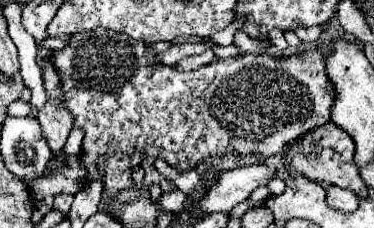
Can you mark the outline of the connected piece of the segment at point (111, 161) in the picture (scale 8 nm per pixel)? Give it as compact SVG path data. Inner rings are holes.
M97 28L97 30L85 30L85 32L75 32L75 36L69 36L67 40L67 46L63 50L55 50L53 56L51 56L51 62L53 62L53 68L57 70L59 74L59 80L61 80L61 92L63 92L63 106L71 112L73 116L73 126L83 130L85 136L83 136L83 144L81 144L81 164L83 168L87 170L87 178L85 178L85 186L93 180L103 180L103 198L105 200L115 200L117 196L123 198L121 194L127 194L125 190L133 190L135 184L131 182L129 178L129 172L131 172L131 166L143 166L147 172L145 172L145 188L139 190L139 192L145 192L149 186L153 184L161 184L161 190L167 194L171 190L177 190L175 184L171 184L167 178L163 178L157 168L153 166L153 160L155 158L163 158L171 168L179 170L179 172L187 172L187 170L193 170L197 164L203 164L207 158L211 156L221 156L225 154L227 150L235 150L239 152L241 156L247 156L247 154L259 154L261 158L271 158L271 156L277 156L281 154L287 144L291 140L295 140L295 136L303 136L305 132L329 122L331 118L331 106L333 106L333 98L335 98L335 86L329 82L329 76L327 76L327 70L325 70L325 54L319 46L313 46L313 48L307 48L305 52L301 54L295 54L295 56L283 56L283 58L277 58L277 56L271 56L271 54L243 54L243 56L235 56L235 58L215 58L211 64L205 64L205 66L199 66L197 70L189 70L189 72L179 72L175 66L167 66L167 64L161 64L157 60L157 52L145 44L143 40L133 40L129 34L125 32L115 32L115 30L109 30L109 28Z

